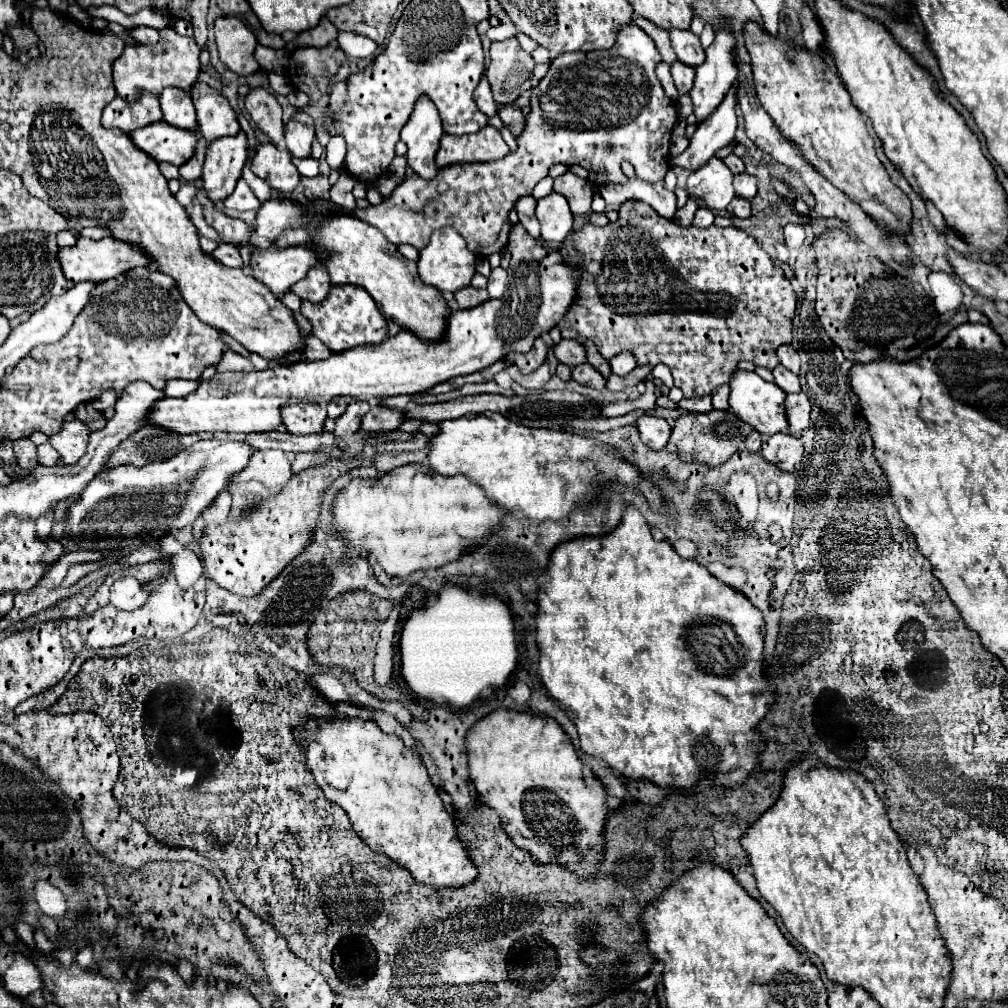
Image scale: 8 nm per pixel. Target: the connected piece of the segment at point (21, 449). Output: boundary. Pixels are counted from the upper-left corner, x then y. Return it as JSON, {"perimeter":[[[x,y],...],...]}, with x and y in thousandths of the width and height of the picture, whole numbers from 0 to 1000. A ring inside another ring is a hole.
{"perimeter":[[[22,435],[22,437],[16,437],[14,438],[14,450],[18,454],[18,460],[24,468],[32,468],[36,462],[38,462],[38,456],[36,456],[36,440],[30,437],[30,435]]]}

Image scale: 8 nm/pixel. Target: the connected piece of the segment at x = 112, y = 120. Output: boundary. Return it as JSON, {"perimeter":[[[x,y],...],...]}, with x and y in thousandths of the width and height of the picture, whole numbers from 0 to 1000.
{"perimeter":[[[141,91],[139,99],[135,101],[125,101],[119,95],[115,95],[103,107],[103,113],[101,113],[103,127],[119,127],[125,133],[159,119],[161,119],[161,109],[159,109],[157,97],[151,95],[149,91]]]}

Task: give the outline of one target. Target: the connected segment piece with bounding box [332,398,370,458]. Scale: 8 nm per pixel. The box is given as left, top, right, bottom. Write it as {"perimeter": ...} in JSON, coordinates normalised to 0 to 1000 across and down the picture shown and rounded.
{"perimeter":[[[349,395],[345,407],[333,415],[333,425],[331,425],[331,433],[333,433],[333,442],[345,452],[357,452],[359,444],[363,440],[363,433],[357,429],[357,419],[359,413],[367,407],[365,399],[355,399],[353,395]]]}

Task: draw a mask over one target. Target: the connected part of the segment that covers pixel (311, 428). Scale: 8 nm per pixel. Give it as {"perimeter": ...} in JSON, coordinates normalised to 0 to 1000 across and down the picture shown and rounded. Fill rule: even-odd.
{"perimeter":[[[294,401],[294,403],[280,405],[280,415],[282,415],[284,427],[288,431],[296,431],[296,433],[319,429],[323,413],[325,413],[323,405],[315,403],[315,401]]]}

